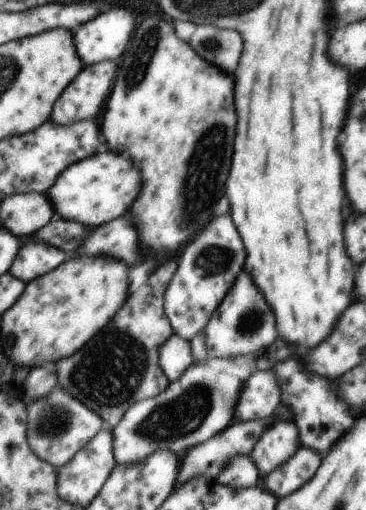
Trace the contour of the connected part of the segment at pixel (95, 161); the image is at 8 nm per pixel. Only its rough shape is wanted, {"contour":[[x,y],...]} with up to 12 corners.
{"contour":[[114,153],[67,167],[46,195],[55,215],[97,228],[140,191]]}

